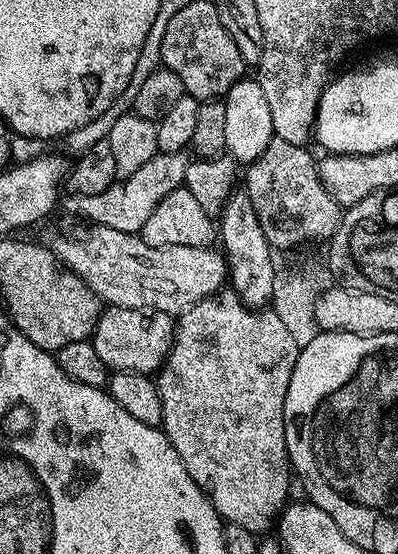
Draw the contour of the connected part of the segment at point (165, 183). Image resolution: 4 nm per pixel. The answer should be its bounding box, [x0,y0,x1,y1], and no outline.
[63,151,189,233]

